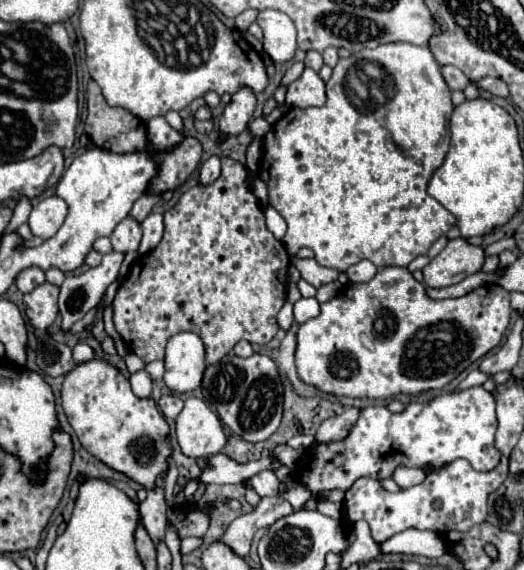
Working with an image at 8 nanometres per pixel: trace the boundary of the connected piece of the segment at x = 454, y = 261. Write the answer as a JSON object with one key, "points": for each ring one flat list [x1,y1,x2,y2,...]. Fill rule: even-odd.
{"points":[[462,237,448,241,448,245,422,269,424,283,440,289,460,283,472,273,478,273,484,263,482,247,466,243]]}

